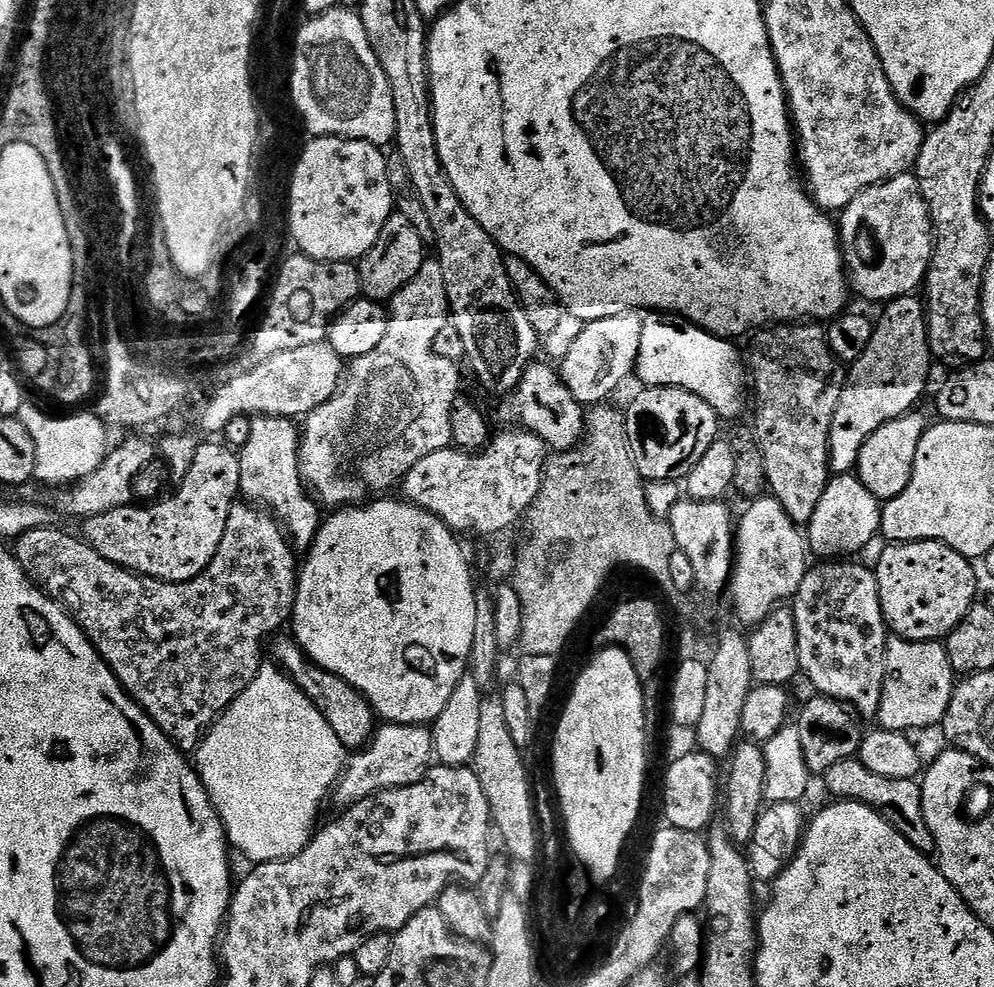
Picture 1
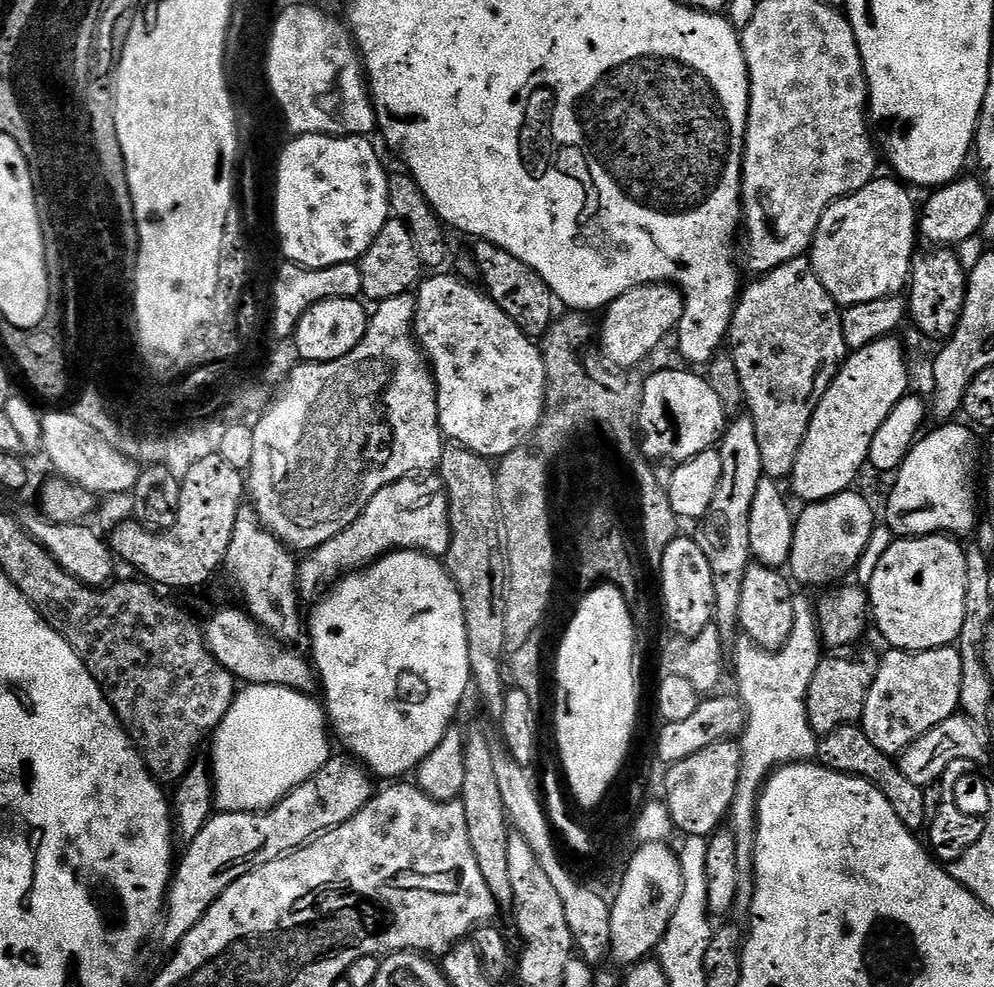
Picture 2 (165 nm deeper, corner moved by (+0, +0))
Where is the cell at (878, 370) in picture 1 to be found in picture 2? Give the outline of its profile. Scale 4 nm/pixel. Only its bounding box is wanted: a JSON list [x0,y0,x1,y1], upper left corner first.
[790,336,909,502]

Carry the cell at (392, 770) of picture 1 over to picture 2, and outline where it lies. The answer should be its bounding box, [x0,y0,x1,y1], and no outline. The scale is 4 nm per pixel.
[158,755,374,950]

